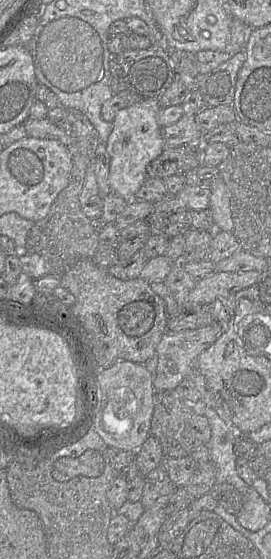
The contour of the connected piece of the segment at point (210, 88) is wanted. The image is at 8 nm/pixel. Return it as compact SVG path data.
M236 50L224 63L212 71L198 76L198 90L204 100L204 107L232 105L237 76L246 61L244 50Z

